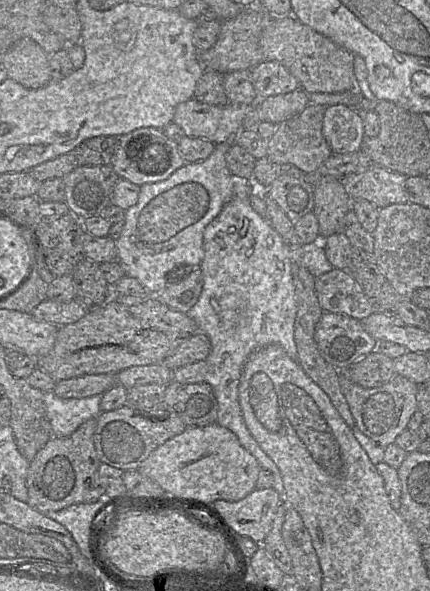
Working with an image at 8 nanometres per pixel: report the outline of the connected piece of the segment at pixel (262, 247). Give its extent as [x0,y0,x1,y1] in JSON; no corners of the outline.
[186,181,334,496]

